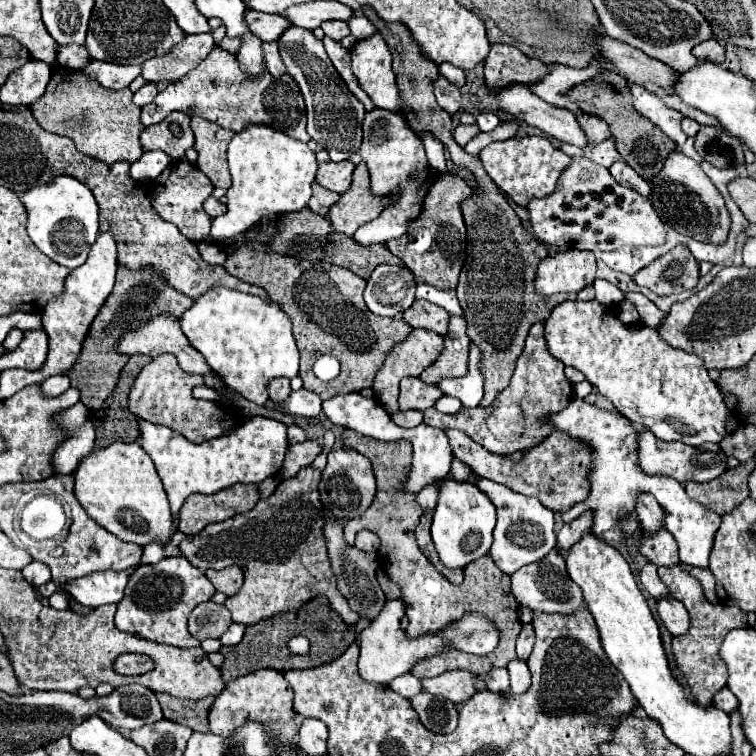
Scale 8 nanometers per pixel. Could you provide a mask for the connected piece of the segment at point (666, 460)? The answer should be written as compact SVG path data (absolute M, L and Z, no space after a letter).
M643 431L639 435L639 465L649 475L661 473L661 475L669 475L669 477L677 479L679 483L685 483L685 481L703 483L703 481L713 481L721 473L727 471L727 455L721 451L721 447L717 443L705 443L701 449L689 447L681 441L673 441L673 443L659 441L657 443L657 437L653 437L653 433Z

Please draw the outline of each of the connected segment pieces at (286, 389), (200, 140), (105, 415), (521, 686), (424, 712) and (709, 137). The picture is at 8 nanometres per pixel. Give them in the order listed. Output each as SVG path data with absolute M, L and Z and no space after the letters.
M281 377L281 379L273 379L269 383L269 399L271 401L285 401L285 397L289 397L291 387L289 387L289 379Z
M191 117L191 129L195 133L195 149L199 153L197 167L211 179L215 187L229 189L231 173L225 151L235 133L203 117Z
M133 355L123 367L117 387L107 397L103 409L91 415L97 433L95 445L99 449L109 447L113 441L129 443L139 437L139 419L129 411L129 391L133 387L133 381L149 361L151 357Z
M515 659L507 665L507 671L511 675L511 693L515 693L515 695L525 693L531 685L531 673L527 669L527 663L521 659Z
M419 693L411 699L413 709L419 713L421 723L433 733L453 733L459 723L457 705L447 701L445 697L437 697L431 693Z
M701 127L695 137L695 149L705 161L719 169L739 167L745 163L743 143L717 127Z

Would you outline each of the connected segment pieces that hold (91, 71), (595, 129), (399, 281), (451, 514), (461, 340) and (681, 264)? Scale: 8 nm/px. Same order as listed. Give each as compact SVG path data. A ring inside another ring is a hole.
M91 61L83 69L83 73L95 77L107 89L123 89L129 87L129 83L137 75L141 75L141 65L115 65L105 61Z
M579 113L579 115L577 115L577 121L579 121L579 125L583 127L583 131L587 133L587 139L589 139L591 145L597 145L597 143L601 143L601 141L605 141L605 139L611 137L609 125L607 125L603 119L595 117L595 115Z
M379 265L363 293L371 313L383 317L399 317L415 301L415 277L407 267Z
M453 479L443 481L431 525L431 537L439 553L439 559L443 561L445 567L463 569L481 555L487 555L493 541L493 527L495 527L495 507L475 485Z
M451 317L449 333L445 335L445 349L439 359L425 369L419 377L425 383L441 383L447 377L463 377L467 373L467 357L469 357L471 339L467 337L467 325L463 317Z
M675 247L645 269L641 269L633 281L641 287L651 289L655 295L681 293L693 289L699 281L699 263L687 247Z

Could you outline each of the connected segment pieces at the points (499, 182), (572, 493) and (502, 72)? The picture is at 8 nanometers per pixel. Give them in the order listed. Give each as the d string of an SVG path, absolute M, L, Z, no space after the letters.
M537 135L523 137L523 139L513 137L507 141L491 143L479 153L479 159L481 159L487 175L495 181L495 185L507 197L511 197L511 201L515 205L521 205L521 207L527 207L527 203L535 197L541 199L541 197L547 197L549 193L553 193L553 189L557 187L559 175L571 163L569 155L565 155L561 149L553 147L553 143L547 137L537 137Z
M447 429L445 433L453 447L453 455L469 465L477 477L497 481L523 495L533 495L551 511L565 513L565 509L571 509L575 503L589 497L589 449L577 449L577 445L573 445L573 441L565 437L565 433L553 431L543 443L525 451L519 461L489 453L459 429Z
M491 45L489 57L485 59L485 87L489 93L497 93L499 89L505 89L513 83L521 83L521 85L539 83L547 73L549 73L549 67L545 63L535 61L531 57L525 57L513 45Z

